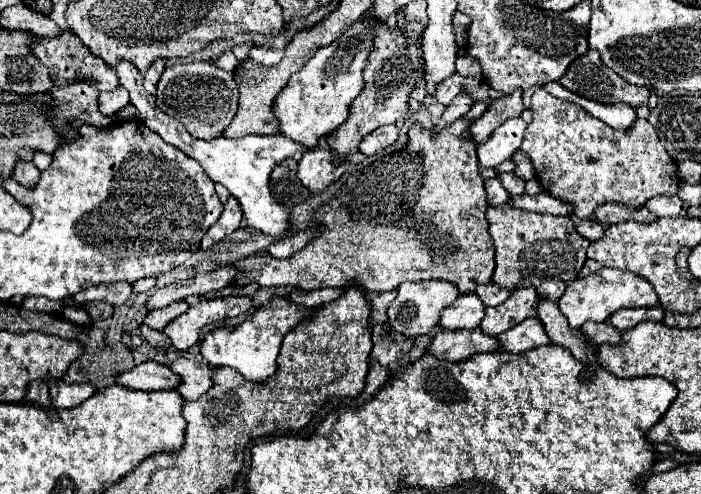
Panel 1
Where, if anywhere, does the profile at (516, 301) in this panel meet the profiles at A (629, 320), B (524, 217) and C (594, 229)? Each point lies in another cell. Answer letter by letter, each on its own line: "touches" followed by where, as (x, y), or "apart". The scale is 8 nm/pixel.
A: apart
B: touches (529, 286)
C: apart

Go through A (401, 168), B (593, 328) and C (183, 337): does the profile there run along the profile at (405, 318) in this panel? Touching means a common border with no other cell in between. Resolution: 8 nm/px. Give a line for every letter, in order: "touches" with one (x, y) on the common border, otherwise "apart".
A: touches (431, 279)
B: apart
C: apart

